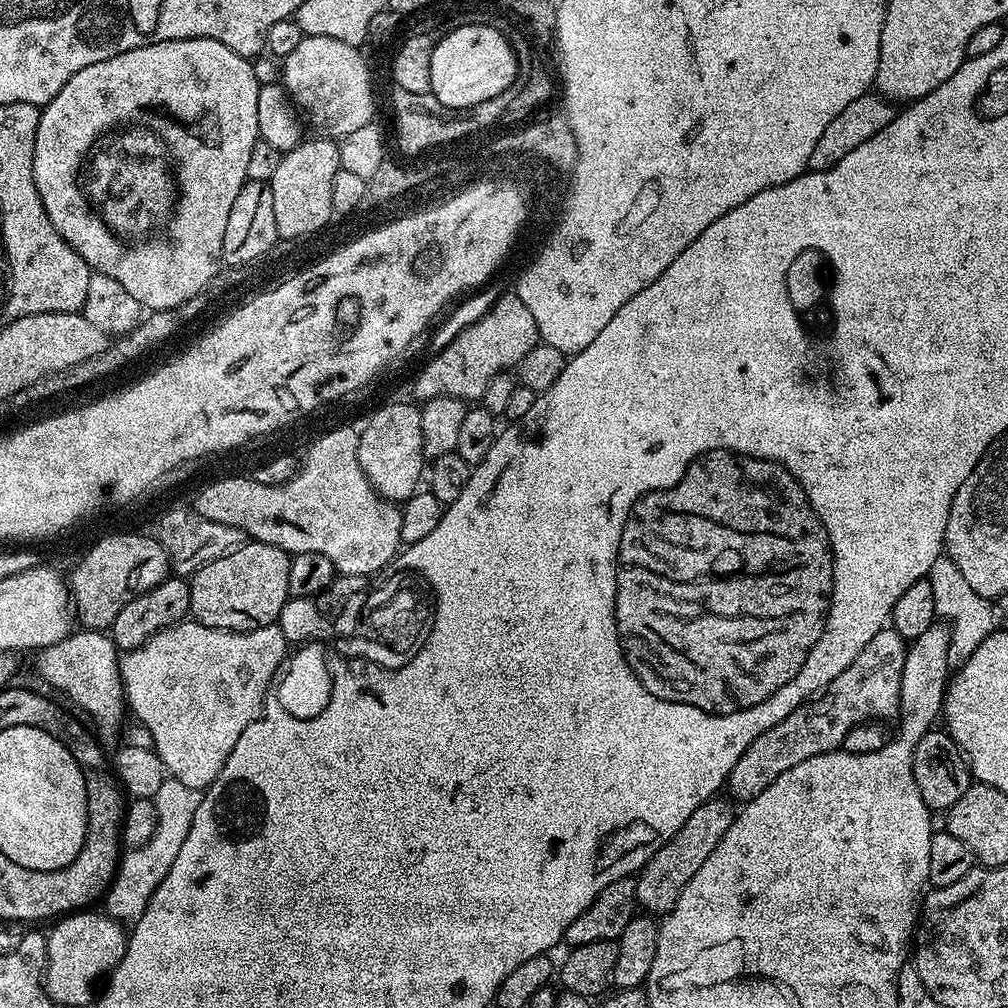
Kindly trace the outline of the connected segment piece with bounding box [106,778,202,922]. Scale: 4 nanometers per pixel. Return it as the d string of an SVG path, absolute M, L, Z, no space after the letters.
M166 778L162 786L158 786L158 794L154 798L158 810L158 826L154 830L154 838L141 848L130 848L119 858L119 867L106 892L108 898L107 915L121 922L135 921L144 912L150 902L154 890L170 874L170 866L174 866L174 858L178 858L178 850L182 842L186 842L186 834L190 834L190 822L194 822L194 814L198 814L201 789L185 786L171 778Z

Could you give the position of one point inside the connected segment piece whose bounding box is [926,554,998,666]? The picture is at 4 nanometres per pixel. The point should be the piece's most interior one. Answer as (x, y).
(969, 614)

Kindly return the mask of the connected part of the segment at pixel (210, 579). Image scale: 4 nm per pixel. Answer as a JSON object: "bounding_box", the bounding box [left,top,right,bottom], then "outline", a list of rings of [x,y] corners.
{"bounding_box":[190,542,291,632],"outline":[[[245,542],[222,558],[214,558],[190,577],[191,619],[227,632],[253,632],[277,623],[282,606],[290,599],[291,565],[289,553],[259,542]]]}

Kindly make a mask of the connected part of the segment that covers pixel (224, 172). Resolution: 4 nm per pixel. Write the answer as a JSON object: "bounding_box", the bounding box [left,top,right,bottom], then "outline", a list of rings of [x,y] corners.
{"bounding_box":[34,38,262,310],"outline":[[[194,38],[193,40],[163,40],[157,44],[147,44],[134,50],[126,50],[106,62],[94,62],[86,70],[78,70],[58,94],[52,99],[58,106],[68,106],[74,110],[52,110],[49,104],[43,105],[42,111],[54,114],[68,136],[36,136],[36,138],[68,138],[68,140],[48,140],[48,144],[60,144],[56,152],[34,152],[34,182],[42,198],[42,206],[58,234],[75,252],[83,258],[93,273],[109,275],[122,284],[127,293],[132,294],[137,302],[148,310],[173,308],[198,294],[210,282],[210,278],[222,271],[223,239],[226,224],[234,200],[245,183],[249,181],[246,166],[250,163],[250,150],[254,150],[256,141],[261,139],[258,128],[257,103],[262,85],[261,78],[248,72],[249,61],[234,54],[230,46],[222,46],[217,40]]]}

